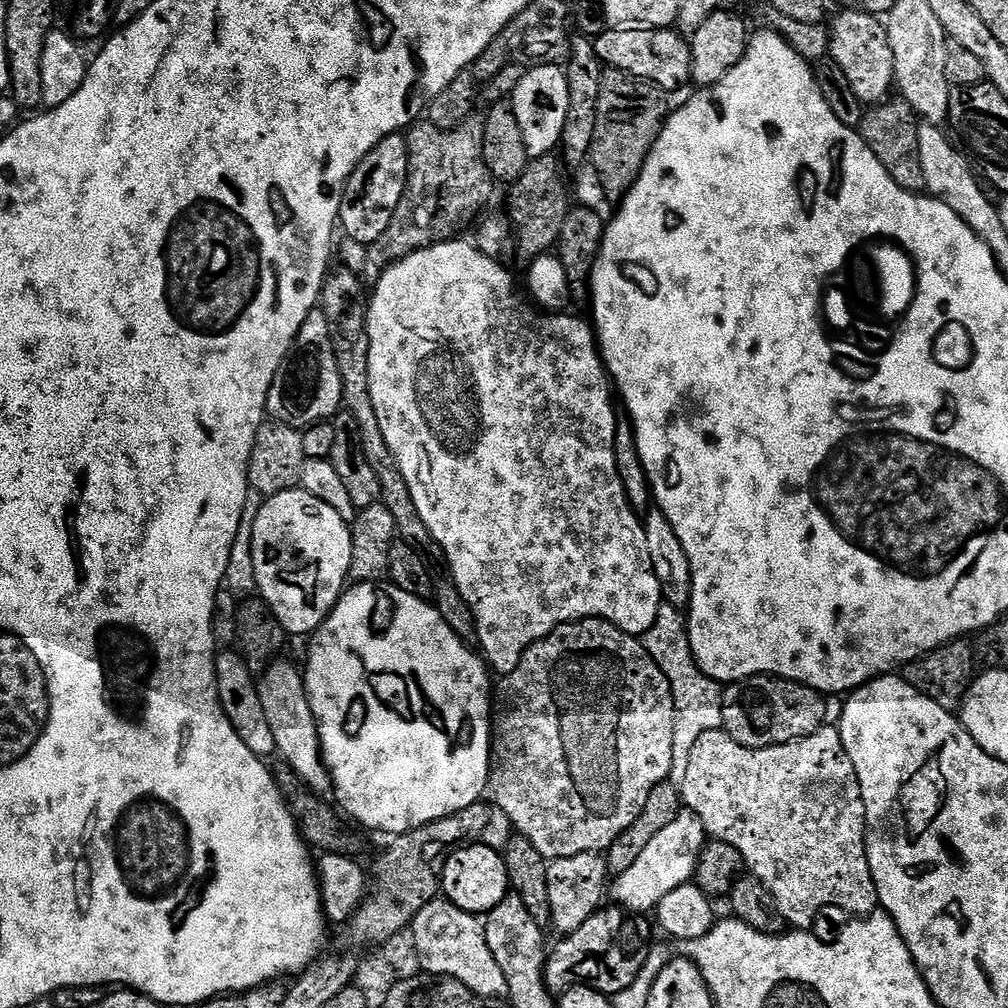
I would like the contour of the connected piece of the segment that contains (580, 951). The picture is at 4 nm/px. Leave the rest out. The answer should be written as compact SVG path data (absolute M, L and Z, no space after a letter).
M611 907L594 913L578 930L565 935L553 952L551 949L547 953L544 981L549 992L563 994L572 988L586 986L606 997L615 998L638 978L642 966L646 966L648 961L648 939L652 932L644 921L647 919L629 918L619 907Z

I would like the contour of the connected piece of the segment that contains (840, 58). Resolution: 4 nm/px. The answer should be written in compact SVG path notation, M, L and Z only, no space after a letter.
M843 9L830 22L830 57L845 74L850 89L864 106L875 106L889 99L896 83L894 53L890 48L885 23L873 13Z

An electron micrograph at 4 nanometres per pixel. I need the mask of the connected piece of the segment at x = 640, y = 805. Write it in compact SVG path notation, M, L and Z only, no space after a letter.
M593 618L591 620L574 620L571 624L560 624L549 636L542 637L541 640L536 640L527 648L520 656L518 666L514 666L514 670L510 674L500 676L498 682L500 685L495 685L494 688L494 707L492 709L492 763L488 773L488 788L490 789L491 799L494 801L495 807L505 812L506 817L512 823L513 829L519 835L525 836L530 842L530 846L534 846L534 850L538 850L538 854L542 854L547 860L561 860L562 858L574 858L578 854L586 854L587 852L606 853L608 848L643 812L646 806L650 792L656 786L667 781L672 775L672 763L674 762L674 726L676 725L676 711L674 710L674 698L670 690L670 682L666 678L666 674L662 674L662 670L654 662L654 658L650 658L650 654L644 648L643 643L637 637L631 636L623 632L618 626L614 626L608 620Z

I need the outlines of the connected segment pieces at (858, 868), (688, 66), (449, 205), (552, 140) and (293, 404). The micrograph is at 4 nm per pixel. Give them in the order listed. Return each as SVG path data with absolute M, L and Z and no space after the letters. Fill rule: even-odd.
M825 726L806 738L798 738L785 744L775 744L769 748L744 748L738 742L734 742L734 738L730 738L730 734L715 728L702 734L702 738L698 738L698 742L694 742L694 750L690 750L690 767L686 770L686 778L678 787L683 807L700 819L704 824L705 833L712 840L721 840L734 846L734 850L738 850L738 854L744 859L744 868L755 876L762 886L766 886L766 890L770 890L770 894L774 894L776 908L784 915L785 921L793 929L811 929L816 915L823 908L841 908L844 912L852 912L848 914L856 918L871 916L873 912L877 911L880 899L876 893L874 878L870 874L868 851L864 845L864 835L868 829L866 806L862 802L862 790L858 782L858 774L854 770L854 762L850 762L850 754L846 754L846 750L842 746L839 727Z
M675 27L666 28L614 28L595 37L597 56L604 66L617 68L631 76L637 76L648 84L663 88L673 94L692 79L692 46L676 33Z
M469 118L450 130L436 128L429 122L417 122L407 129L406 139L408 181L398 210L394 210L386 234L367 245L368 264L363 275L369 276L372 282L402 258L459 237L463 233L460 231L487 206L492 196L494 179L483 156L484 126L479 119Z
M551 64L527 69L510 101L524 138L529 159L553 153L561 143L569 106L569 86L565 71ZM556 147L556 148L555 148Z
M314 310L298 330L296 341L292 343L292 351L270 386L266 412L273 420L303 430L311 424L331 421L341 411L343 403L344 383L330 326L326 322L326 314Z

